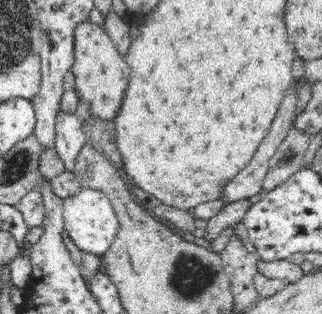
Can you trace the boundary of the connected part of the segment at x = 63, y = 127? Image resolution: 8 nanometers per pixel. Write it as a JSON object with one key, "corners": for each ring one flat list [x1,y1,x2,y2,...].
{"corners":[[59,112,55,129,55,150,63,162,65,172,73,172,81,148,86,145,86,135,81,120,75,113]]}

